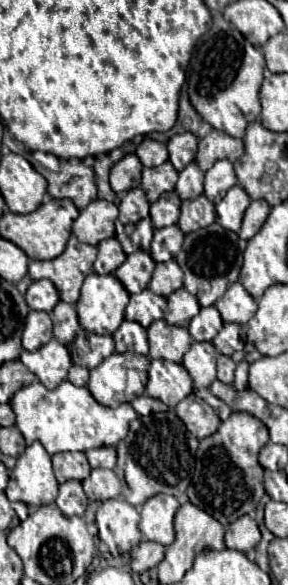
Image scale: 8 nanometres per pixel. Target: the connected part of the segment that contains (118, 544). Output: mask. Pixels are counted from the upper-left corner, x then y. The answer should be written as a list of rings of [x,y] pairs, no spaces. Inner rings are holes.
[[[125,499],[103,501],[97,509],[99,539],[109,547],[113,557],[121,557],[141,541],[139,513]]]

